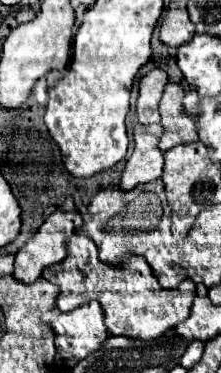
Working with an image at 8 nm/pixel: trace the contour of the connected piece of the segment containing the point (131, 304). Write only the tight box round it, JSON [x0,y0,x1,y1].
[43,233,195,339]

